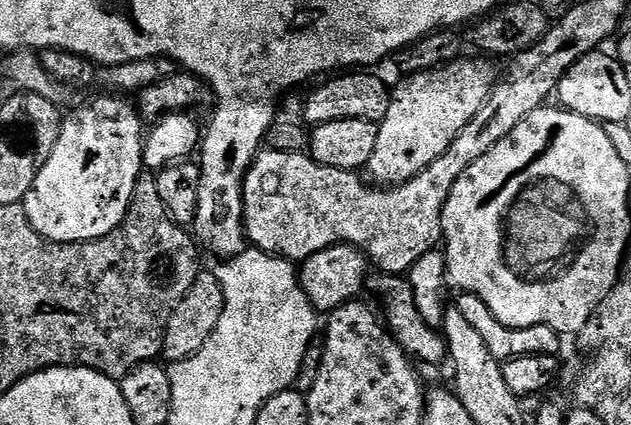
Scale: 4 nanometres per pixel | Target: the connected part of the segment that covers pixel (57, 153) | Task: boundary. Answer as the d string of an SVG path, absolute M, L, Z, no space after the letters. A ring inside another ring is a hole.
M106 94L110 96L100 96L97 100L92 100L89 104L84 104L81 108L76 108L72 113L63 117L60 125L60 132L56 135L54 143L51 145L52 153L37 167L34 186L30 194L26 194L23 205L28 215L29 222L34 226L34 230L40 236L51 240L54 244L81 244L87 240L97 240L106 234L110 234L115 228L124 221L128 213L128 207L134 194L134 186L140 181L142 169L144 168L144 137L146 135L145 125L142 123L142 117L138 111L137 105L132 104L131 99L125 98L120 94Z

